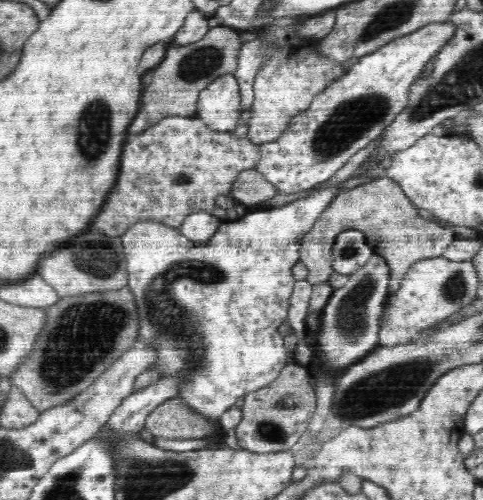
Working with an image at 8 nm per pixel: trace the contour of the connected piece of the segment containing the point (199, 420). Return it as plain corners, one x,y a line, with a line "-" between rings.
173,397
163,401
146,418
146,428
155,437
205,438
217,428
217,423
200,414
185,399

